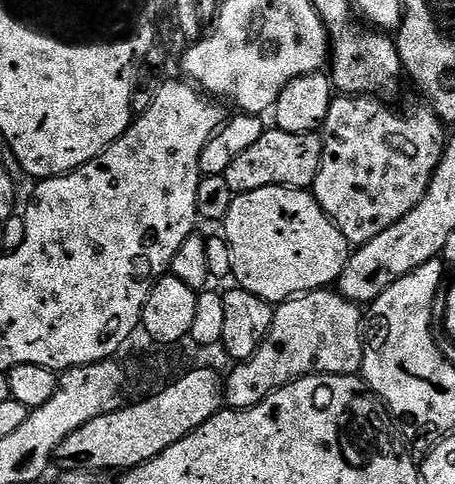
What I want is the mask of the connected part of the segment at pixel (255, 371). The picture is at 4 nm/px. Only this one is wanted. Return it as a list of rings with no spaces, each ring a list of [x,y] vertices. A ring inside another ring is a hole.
[[[324,289],[308,291],[305,295],[296,295],[286,299],[275,307],[273,325],[265,341],[253,353],[253,357],[236,362],[231,372],[226,372],[223,384],[223,397],[228,408],[247,411],[265,401],[277,389],[292,383],[294,379],[303,379],[306,375],[359,375],[363,370],[363,328],[365,315],[360,304],[349,301],[338,290]]]

